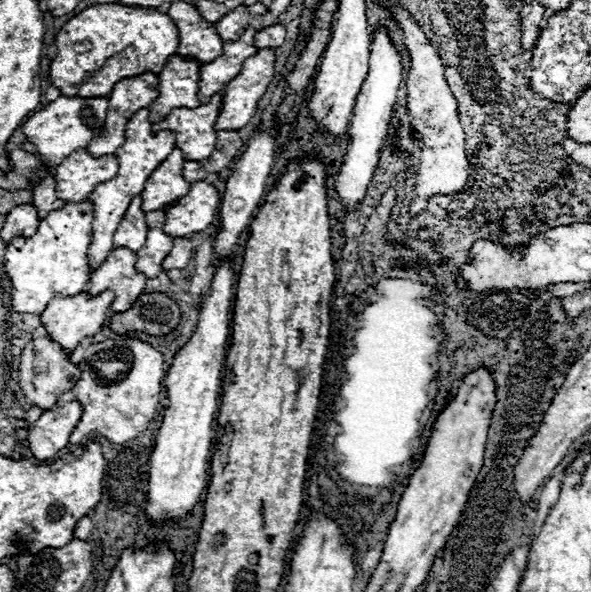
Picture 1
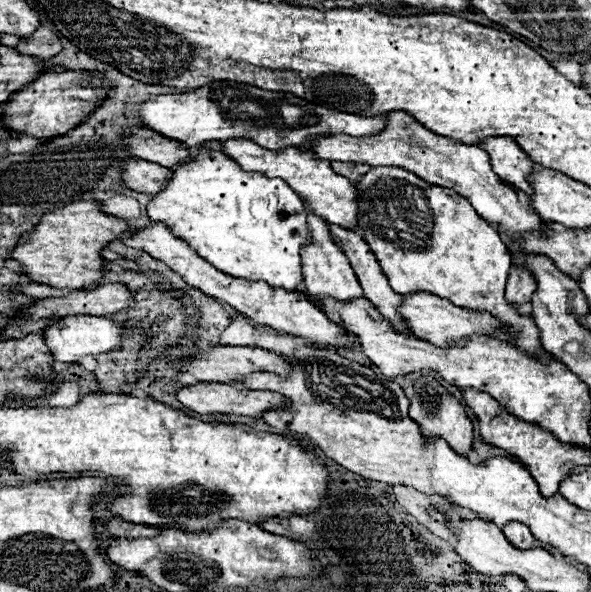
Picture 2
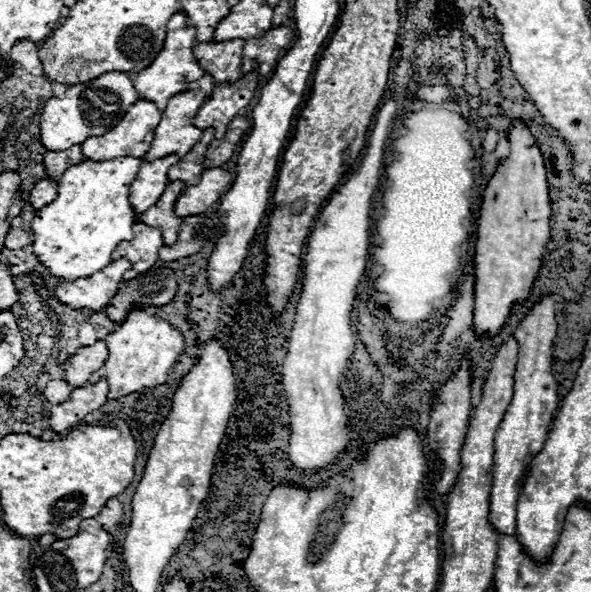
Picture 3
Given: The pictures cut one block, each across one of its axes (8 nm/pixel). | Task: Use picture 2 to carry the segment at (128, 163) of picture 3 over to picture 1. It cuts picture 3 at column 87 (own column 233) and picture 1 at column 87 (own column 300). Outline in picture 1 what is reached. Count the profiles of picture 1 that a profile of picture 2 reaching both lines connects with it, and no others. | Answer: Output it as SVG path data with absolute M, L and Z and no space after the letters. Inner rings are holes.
M82 200L78 204L66 204L62 210L52 212L46 220L40 222L38 232L30 238L14 238L6 246L4 254L4 272L12 284L12 308L20 314L36 314L40 316L52 298L60 296L76 296L86 290L90 282L86 250L92 240L92 204Z

